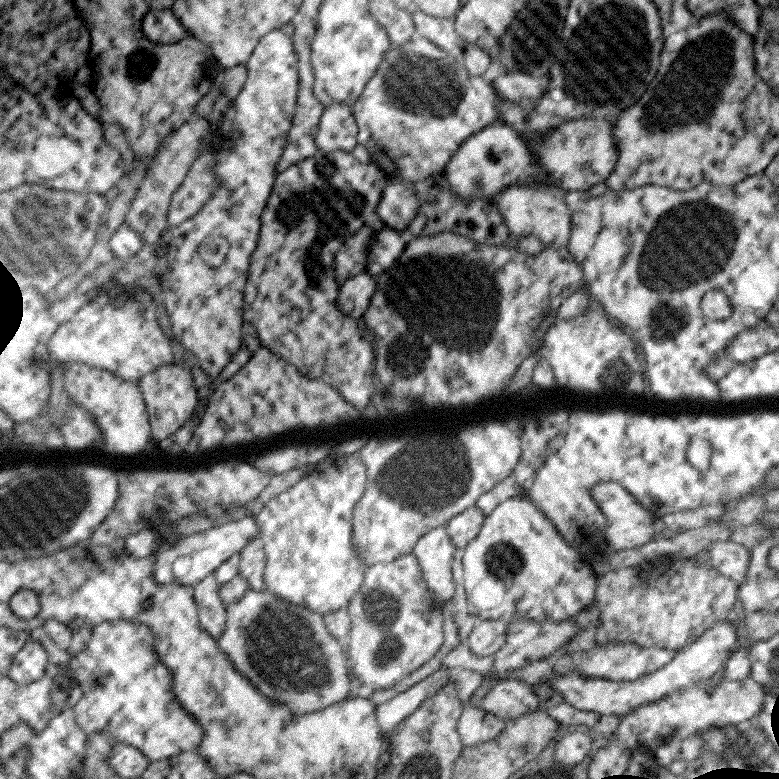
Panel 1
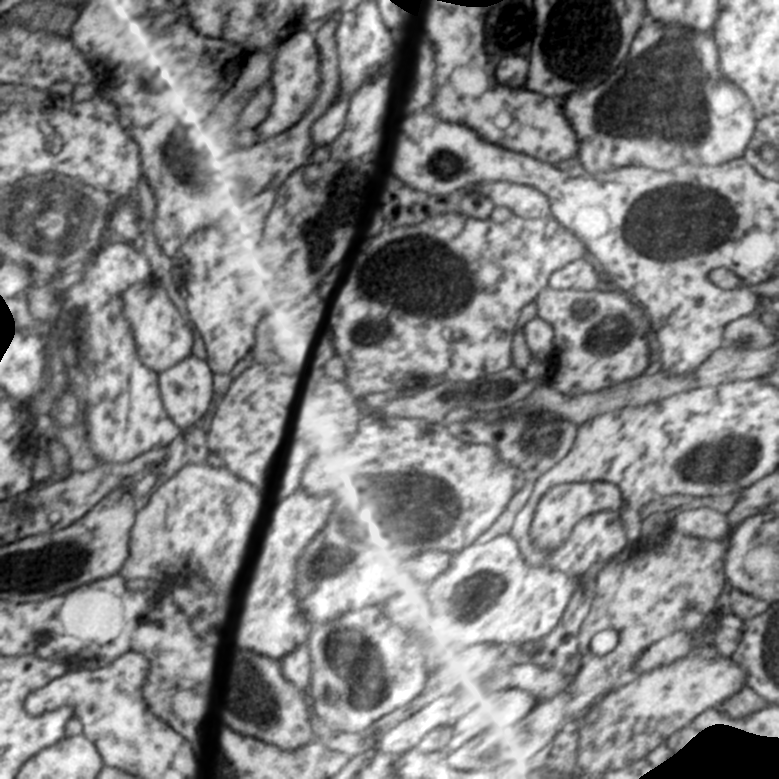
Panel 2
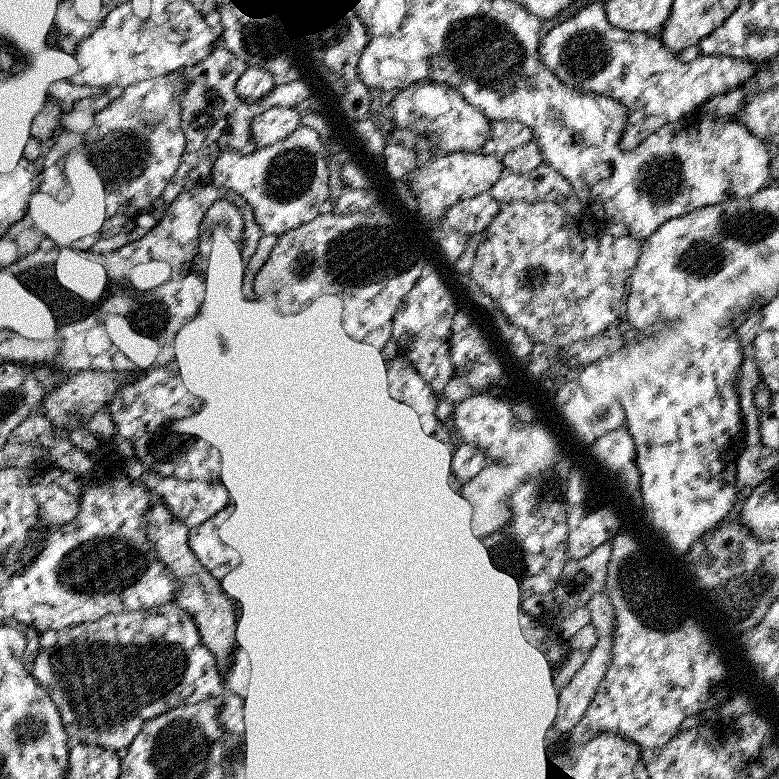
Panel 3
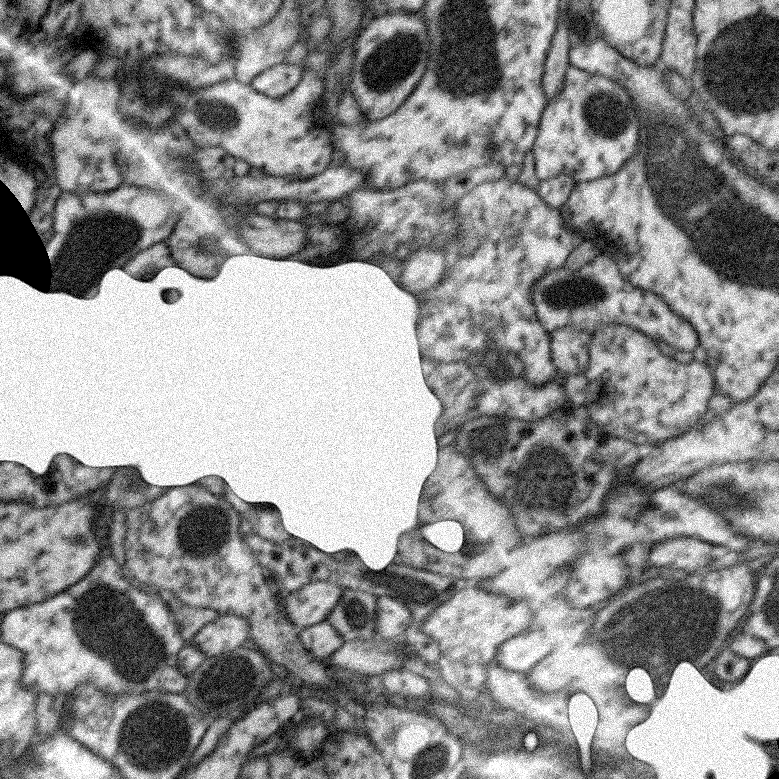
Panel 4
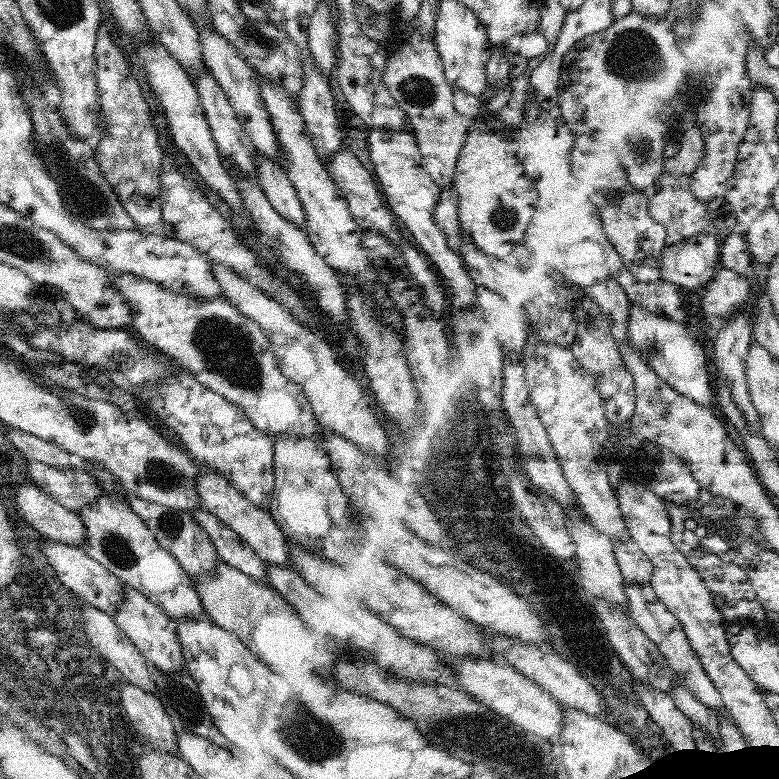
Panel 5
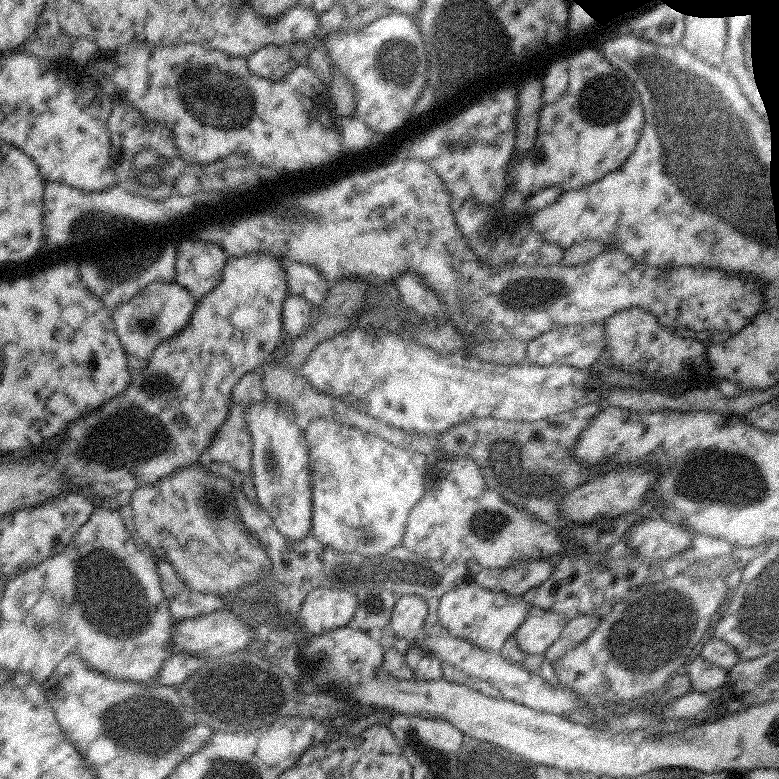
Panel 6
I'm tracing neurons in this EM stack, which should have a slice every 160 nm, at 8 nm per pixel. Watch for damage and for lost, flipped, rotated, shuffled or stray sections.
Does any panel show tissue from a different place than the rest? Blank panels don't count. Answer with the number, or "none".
5

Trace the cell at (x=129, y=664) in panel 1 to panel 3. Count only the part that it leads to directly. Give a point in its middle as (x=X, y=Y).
(x=583, y=50)

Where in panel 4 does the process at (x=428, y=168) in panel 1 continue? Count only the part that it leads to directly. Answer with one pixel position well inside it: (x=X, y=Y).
(x=392, y=62)

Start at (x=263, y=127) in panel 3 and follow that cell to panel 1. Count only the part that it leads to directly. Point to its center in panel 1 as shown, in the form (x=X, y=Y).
(x=490, y=636)

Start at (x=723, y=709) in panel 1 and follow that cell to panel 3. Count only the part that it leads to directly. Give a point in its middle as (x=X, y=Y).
(x=152, y=34)

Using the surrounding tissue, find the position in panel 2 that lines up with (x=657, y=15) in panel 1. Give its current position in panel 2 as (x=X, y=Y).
(x=626, y=4)

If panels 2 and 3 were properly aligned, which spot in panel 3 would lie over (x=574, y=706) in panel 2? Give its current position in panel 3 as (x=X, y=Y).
(x=191, y=62)

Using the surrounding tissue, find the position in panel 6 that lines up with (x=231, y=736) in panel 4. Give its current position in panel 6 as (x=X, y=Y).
(x=256, y=744)

